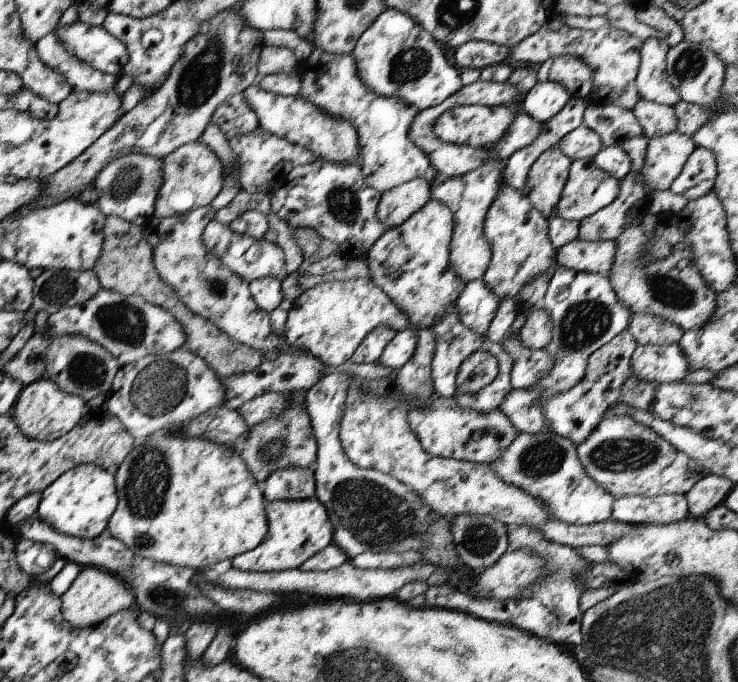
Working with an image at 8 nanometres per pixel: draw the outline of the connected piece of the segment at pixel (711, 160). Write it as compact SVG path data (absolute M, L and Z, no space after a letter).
M696 147L669 189L674 194L694 201L714 190L716 177L715 154L707 148Z

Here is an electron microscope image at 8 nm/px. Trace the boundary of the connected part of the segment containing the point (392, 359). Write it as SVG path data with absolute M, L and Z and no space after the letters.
M410 328L400 330L388 342L388 346L384 348L384 352L380 354L380 358L376 360L375 364L381 364L398 371L412 358L416 344L418 344L418 338L414 336L414 330L410 330Z

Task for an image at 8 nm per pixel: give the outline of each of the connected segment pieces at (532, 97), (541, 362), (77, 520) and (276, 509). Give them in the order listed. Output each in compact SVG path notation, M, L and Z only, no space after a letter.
M536 82L522 101L522 110L530 118L546 123L556 116L571 98L570 92L560 82Z
M520 334L507 336L502 346L512 358L511 386L514 390L532 388L538 380L548 376L554 366L554 358L546 348L524 348L520 342Z
M81 464L67 470L41 492L37 517L57 533L81 539L94 539L108 528L118 507L114 471L98 464Z
M317 497L274 500L265 505L269 528L264 542L255 550L236 556L231 562L233 568L256 573L293 570L333 543L334 528L330 525L328 510Z

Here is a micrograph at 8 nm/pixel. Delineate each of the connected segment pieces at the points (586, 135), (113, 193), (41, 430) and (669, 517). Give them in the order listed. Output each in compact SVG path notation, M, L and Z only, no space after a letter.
M580 125L569 134L566 134L557 147L572 161L593 159L603 144L599 134L587 126Z
M128 152L114 158L91 183L100 192L97 208L106 216L118 216L140 227L153 222L156 198L164 184L163 160L154 156Z
M40 379L22 389L10 412L16 426L28 438L50 442L64 436L86 412L86 402L79 396L61 391L56 383L48 379Z
M680 493L641 497L628 495L616 499L613 504L612 521L629 525L665 525L678 522L689 516L685 495Z

